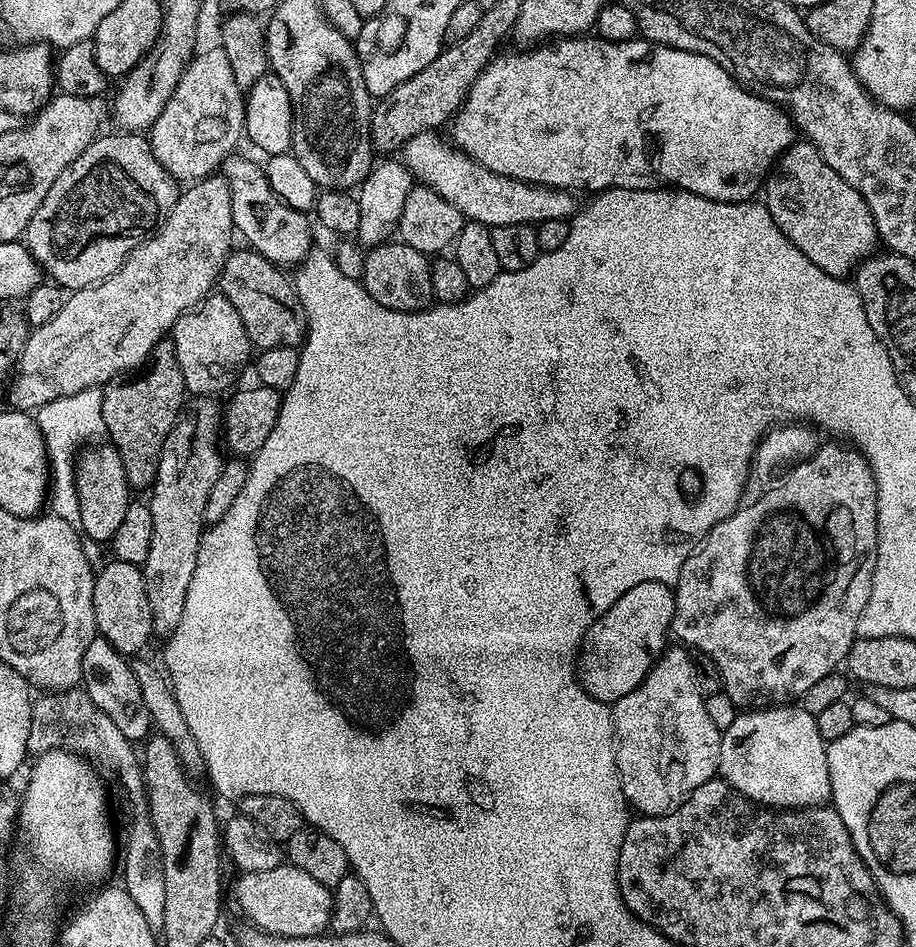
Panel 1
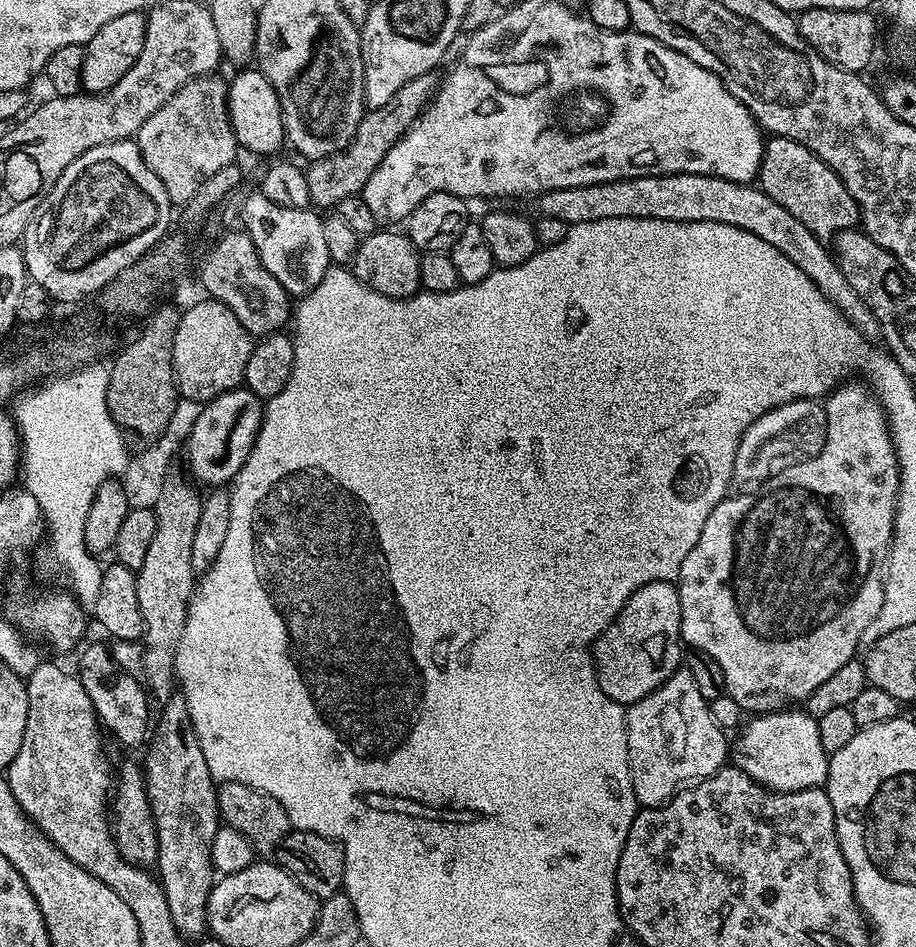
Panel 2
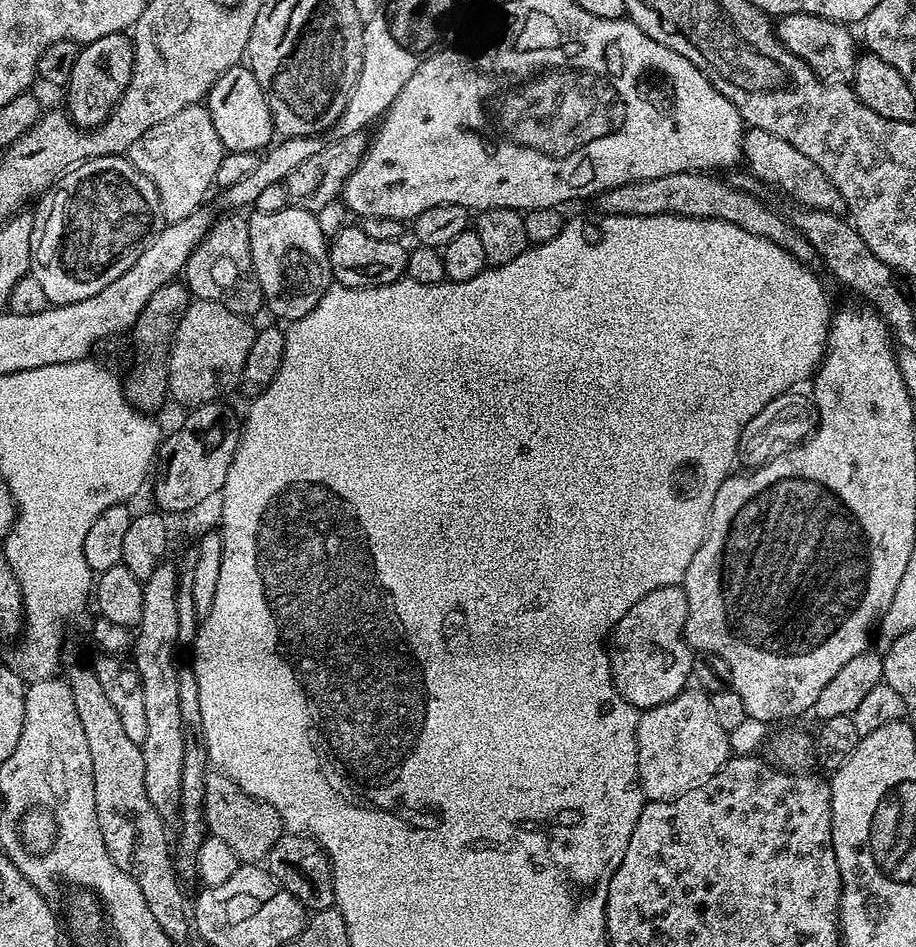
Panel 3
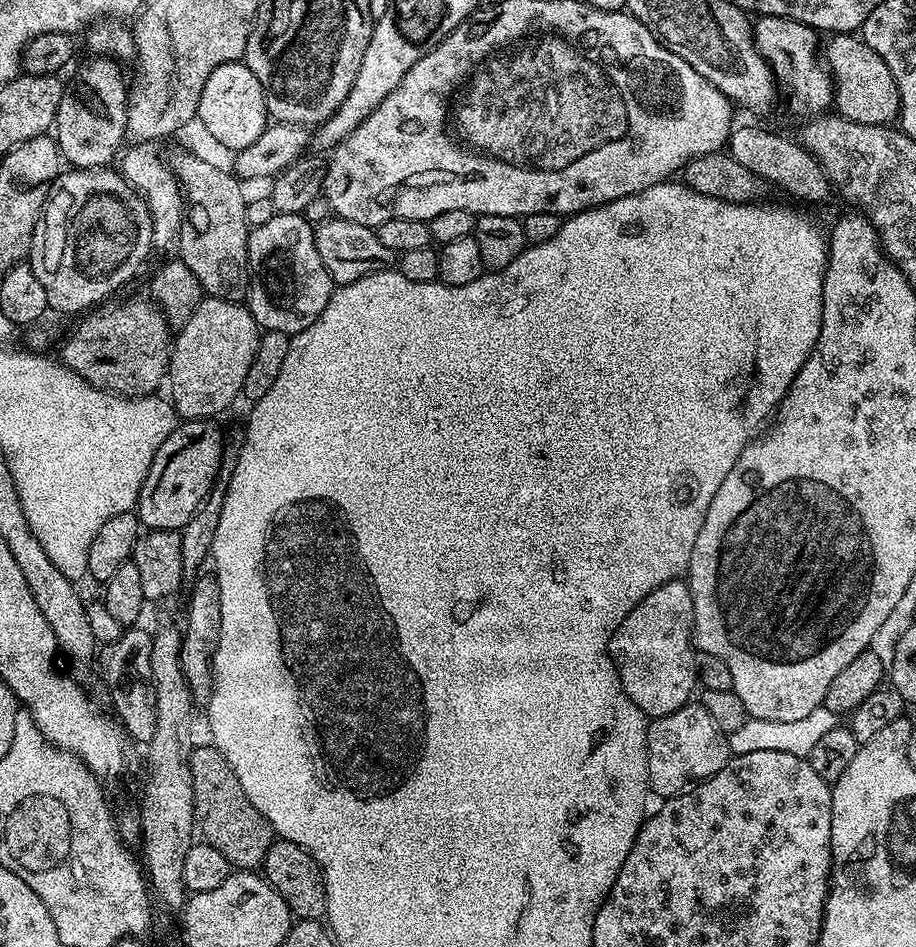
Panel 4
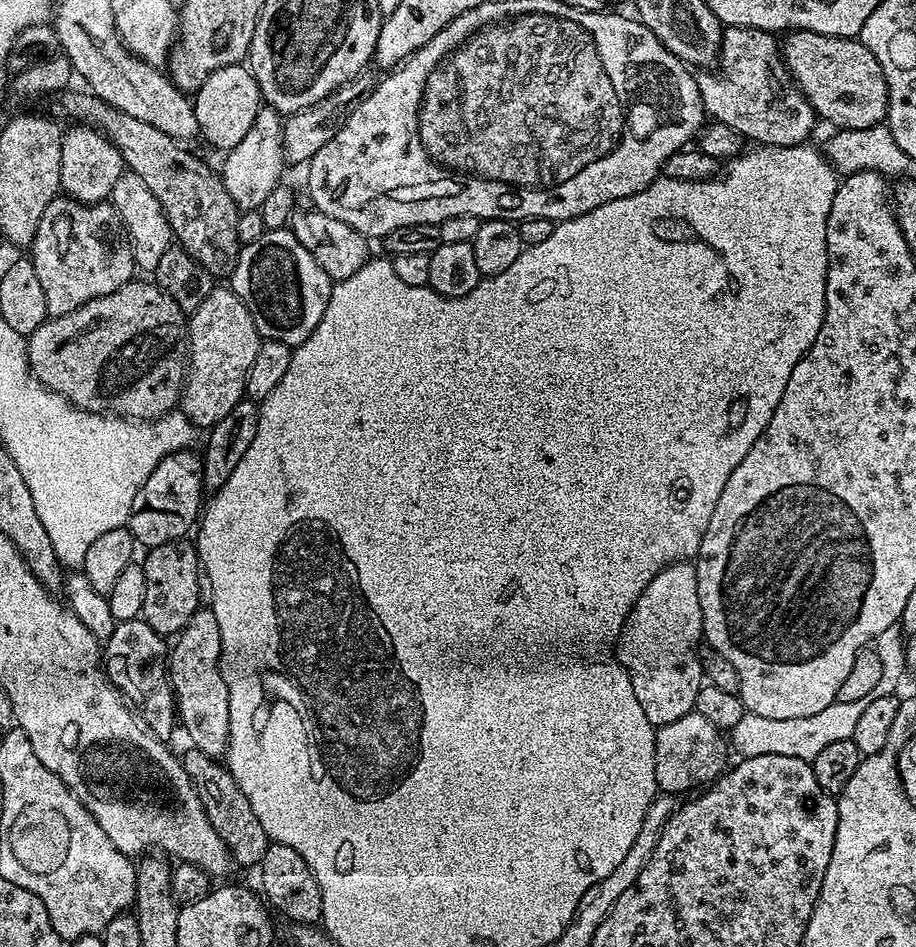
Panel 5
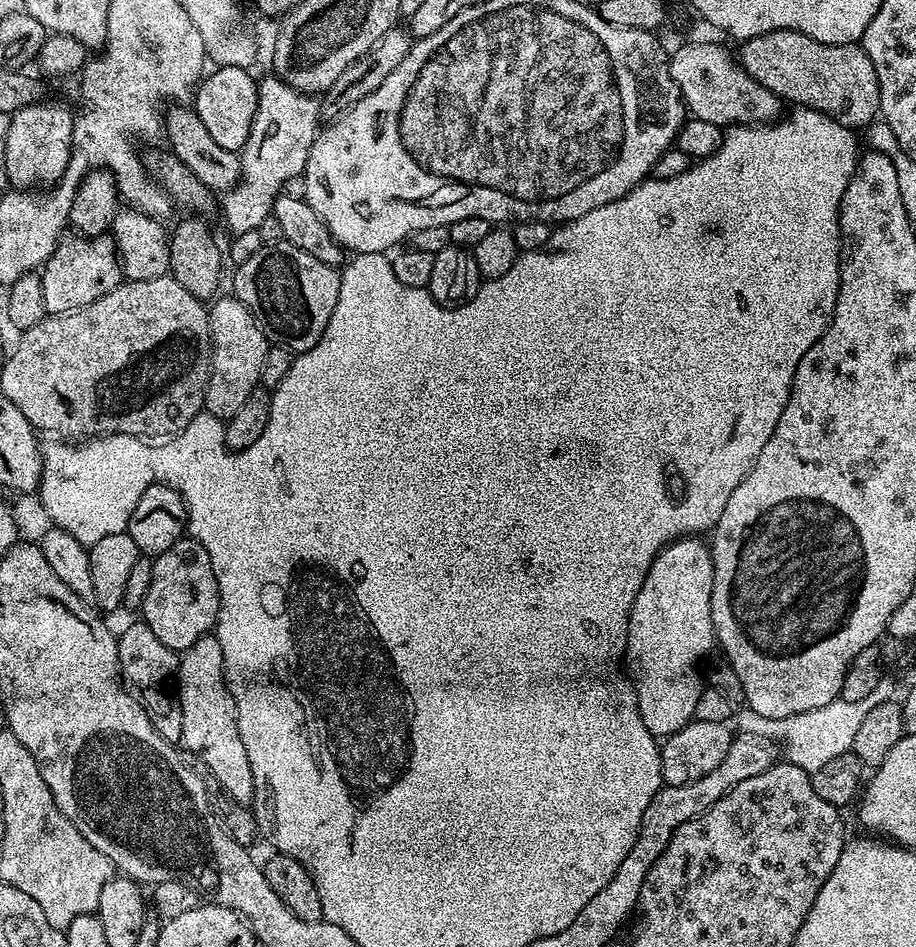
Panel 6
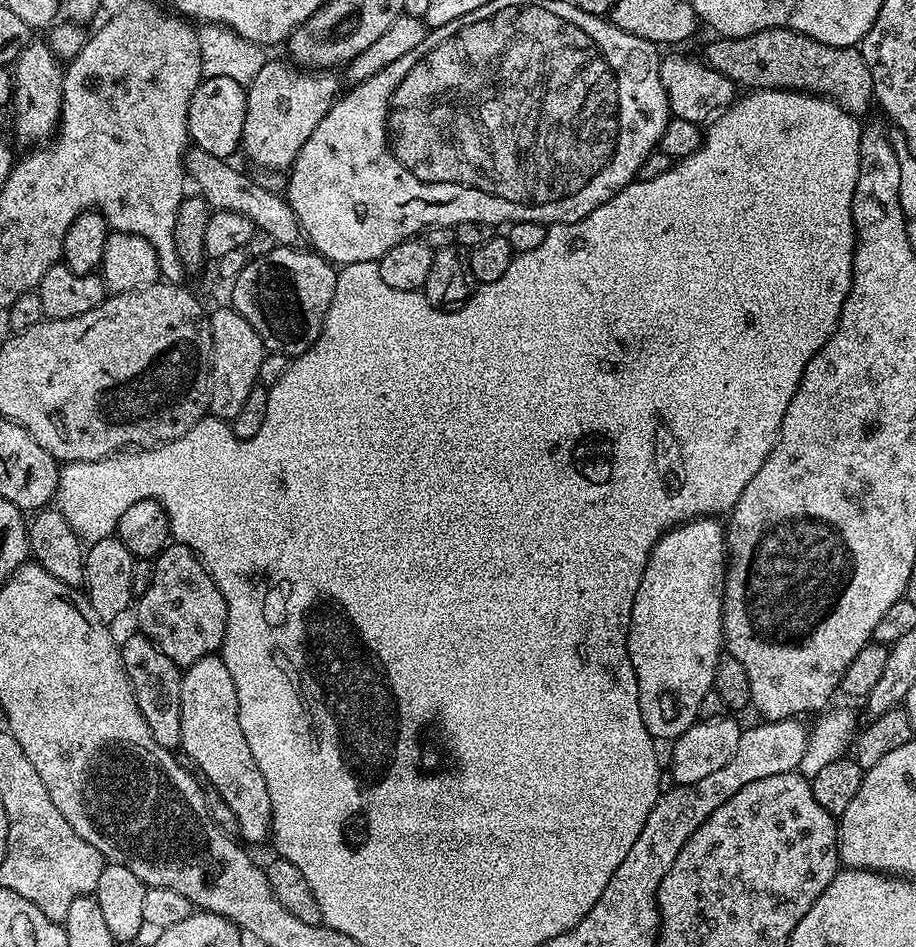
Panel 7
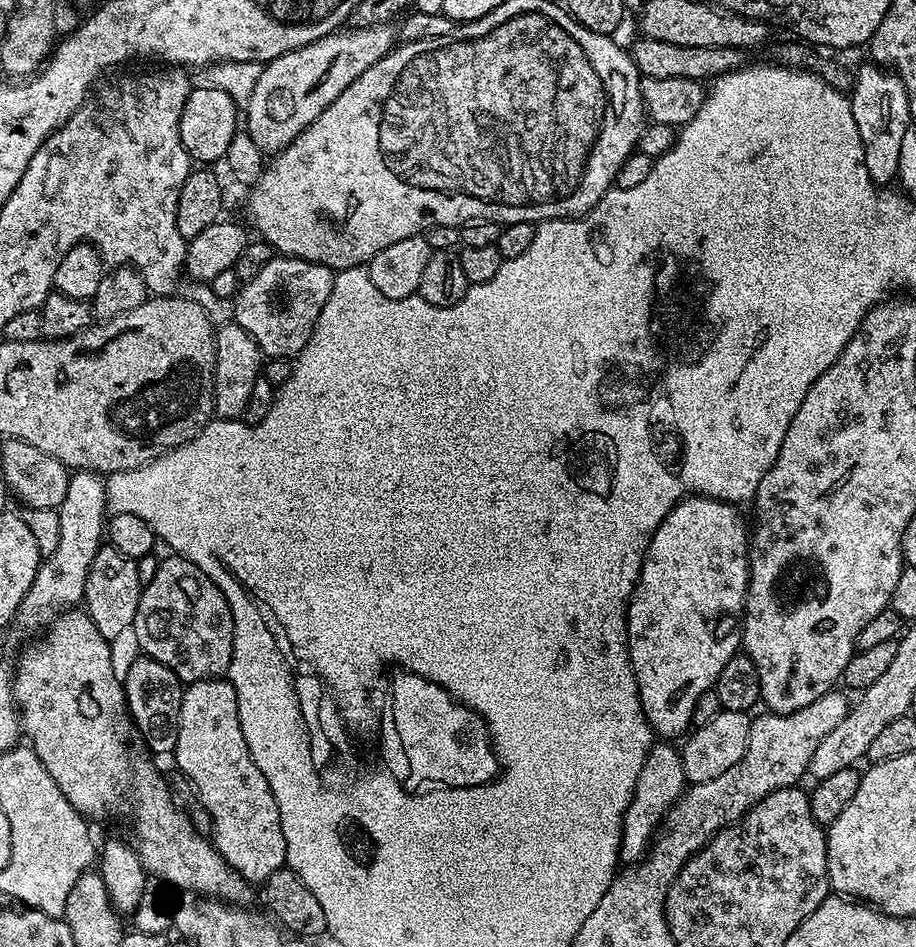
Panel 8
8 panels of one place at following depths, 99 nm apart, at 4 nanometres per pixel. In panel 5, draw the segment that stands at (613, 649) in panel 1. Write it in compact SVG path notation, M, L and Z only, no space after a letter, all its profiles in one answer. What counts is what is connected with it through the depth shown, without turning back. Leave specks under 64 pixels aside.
M681 562L666 566L650 582L650 586L642 590L638 602L634 602L624 628L620 631L615 658L630 678L630 686L634 686L638 703L642 705L646 718L650 718L653 726L678 722L678 718L695 709L704 675L698 651L703 630L702 606L698 602L698 578L696 569L691 563Z

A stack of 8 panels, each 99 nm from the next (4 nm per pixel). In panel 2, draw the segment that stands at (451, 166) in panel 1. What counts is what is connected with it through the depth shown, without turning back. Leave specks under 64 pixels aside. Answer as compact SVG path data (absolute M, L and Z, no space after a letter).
M674 174L660 176L639 176L602 182L594 186L578 186L566 190L550 190L539 193L540 216L558 218L569 226L582 222L601 221L602 218L654 217L668 221L716 221L738 226L748 233L770 243L780 253L786 255L816 286L869 343L881 339L881 328L873 311L855 293L829 247L808 230L801 221L790 214L784 206L779 206L752 184L730 182L729 179L712 175Z

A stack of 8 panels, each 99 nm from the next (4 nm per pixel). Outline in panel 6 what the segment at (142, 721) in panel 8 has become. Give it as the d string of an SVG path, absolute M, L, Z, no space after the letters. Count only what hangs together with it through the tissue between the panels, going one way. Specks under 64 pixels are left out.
M143 622L126 625L124 633L116 636L116 653L120 679L130 689L132 697L140 703L142 710L146 710L146 718L150 718L154 730L158 730L158 734L167 744L179 745L182 734L182 706L174 687L178 667L177 653L162 646L154 630L150 630L150 626Z

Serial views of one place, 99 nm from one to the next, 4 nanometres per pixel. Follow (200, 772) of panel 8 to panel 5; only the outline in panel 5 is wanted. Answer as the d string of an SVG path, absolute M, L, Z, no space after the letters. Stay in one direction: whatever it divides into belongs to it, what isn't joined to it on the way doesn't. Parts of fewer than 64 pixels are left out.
M201 606L186 622L186 626L175 637L170 648L170 686L175 694L175 709L184 722L183 731L188 733L191 747L202 750L202 754L220 758L228 750L230 730L230 702L226 682L220 674L220 651L222 634L218 630L218 618L214 618L211 607Z

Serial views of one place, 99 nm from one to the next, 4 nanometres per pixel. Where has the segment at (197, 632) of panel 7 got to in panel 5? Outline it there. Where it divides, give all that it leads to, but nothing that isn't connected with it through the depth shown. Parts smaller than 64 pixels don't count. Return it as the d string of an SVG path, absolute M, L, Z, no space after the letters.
M185 538L166 542L157 548L147 549L142 563L146 574L146 602L142 618L150 627L165 638L179 634L190 622L190 618L201 607L200 580L202 581L202 565L200 554L195 543Z

